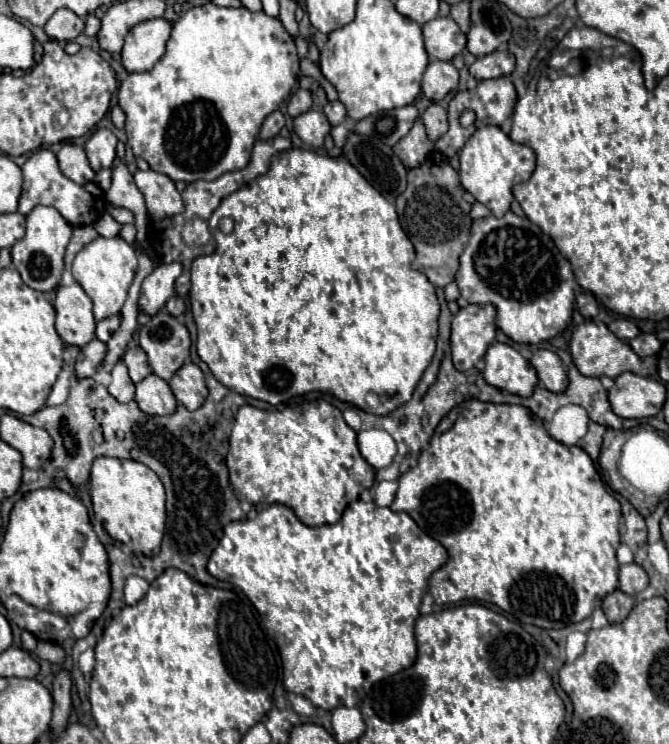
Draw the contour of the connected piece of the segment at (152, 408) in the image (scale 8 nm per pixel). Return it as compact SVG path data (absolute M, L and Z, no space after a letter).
M150 374L136 384L136 402L140 410L146 414L166 416L166 414L174 414L176 410L176 398L172 388L156 374Z

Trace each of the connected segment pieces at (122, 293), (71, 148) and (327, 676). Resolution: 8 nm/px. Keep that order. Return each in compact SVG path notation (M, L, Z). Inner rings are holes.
M98 236L88 246L84 246L76 254L76 258L72 262L74 280L92 298L92 302L94 302L94 318L96 320L104 320L104 318L114 316L114 314L118 314L122 310L124 300L128 296L128 288L130 288L130 284L134 280L136 270L138 270L136 252L120 236L116 236L116 238Z
M64 144L58 150L58 162L60 162L60 170L64 176L72 178L78 184L86 184L94 180L94 170L90 168L88 160L86 160L86 152L82 146L78 144Z
M356 500L356 502L348 504L344 518L340 518L336 524L324 524L324 526L312 528L312 526L302 524L288 506L272 504L252 520L250 518L238 520L238 522L230 522L228 526L224 527L223 536L210 556L208 572L220 580L226 580L226 582L238 586L250 598L250 602L256 606L268 634L274 638L274 642L280 650L282 670L284 670L284 686L290 692L308 698L314 706L318 706L322 710L334 710L334 708L338 708L338 704L348 706L348 708L356 706L378 680L384 680L386 676L392 676L414 664L414 660L416 660L414 622L420 616L420 602L426 592L430 574L436 572L446 560L448 560L446 548L440 542L436 542L434 538L430 538L426 532L422 532L418 528L418 524L406 512L392 512L390 508L382 508L374 502Z

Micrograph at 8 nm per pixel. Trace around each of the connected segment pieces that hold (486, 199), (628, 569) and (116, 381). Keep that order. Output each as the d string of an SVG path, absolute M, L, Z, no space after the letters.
M482 126L460 150L460 182L462 186L484 206L492 210L494 216L504 216L514 200L512 186L526 182L536 168L536 156L530 146L512 142L500 126Z
M622 564L618 578L620 578L620 590L630 596L640 594L648 586L648 576L644 568L638 564Z
M116 362L112 368L112 384L108 386L108 392L118 400L118 402L130 402L134 400L134 382L128 376L126 364Z

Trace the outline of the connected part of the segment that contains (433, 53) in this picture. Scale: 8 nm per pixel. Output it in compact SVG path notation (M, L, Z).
M434 18L422 26L424 42L430 58L452 60L466 48L466 36L460 32L452 18Z

